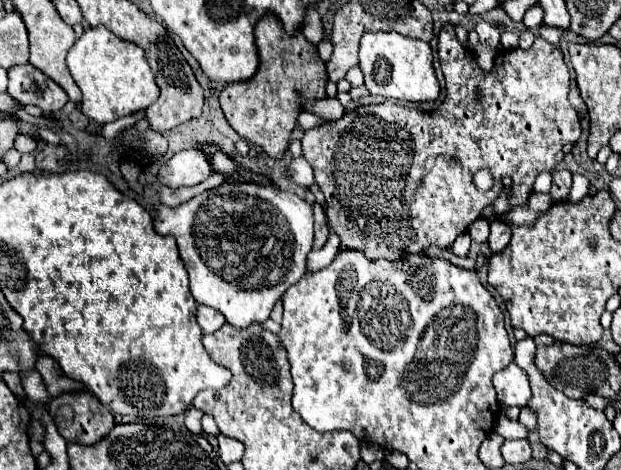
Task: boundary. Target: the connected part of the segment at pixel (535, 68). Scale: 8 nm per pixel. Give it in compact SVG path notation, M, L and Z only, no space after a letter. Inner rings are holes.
M445 24L443 30L439 32L439 60L441 60L441 68L443 68L443 74L445 74L445 82L447 82L447 98L445 102L433 110L433 112L419 112L419 110L409 110L409 108L403 108L399 104L391 104L391 102L385 102L385 104L373 104L373 106L359 106L357 110L353 112L347 112L341 120L335 120L335 122L329 122L321 128L315 128L315 130L307 130L305 136L303 136L303 154L305 154L305 160L311 164L313 172L315 172L315 182L319 184L321 192L325 194L325 204L327 204L327 218L329 218L329 228L331 232L335 232L339 236L339 252L343 250L361 250L369 260L403 260L407 254L425 254L425 246L439 246L439 248L451 248L451 244L455 242L455 238L459 234L463 234L463 230L473 224L481 210L491 204L499 194L501 190L505 188L503 184L503 178L507 176L509 180L512 180L510 209L518 205L525 204L531 196L531 190L533 190L533 180L539 172L545 172L545 170L551 170L555 168L561 160L563 160L563 144L571 142L575 144L581 136L581 126L579 126L579 116L575 112L575 108L569 104L567 100L567 94L569 94L569 70L563 62L563 52L559 46L553 46L549 44L547 40L543 40L541 36L533 42L533 46L529 50L503 50L495 56L495 64L489 72L481 70L477 60L475 60L475 54L467 48L463 48L457 38L455 38L455 28L451 24ZM477 88L485 88L485 98L477 98ZM487 168L493 176L493 188L489 192L481 192L475 188L473 184L473 174L477 170L483 170Z

